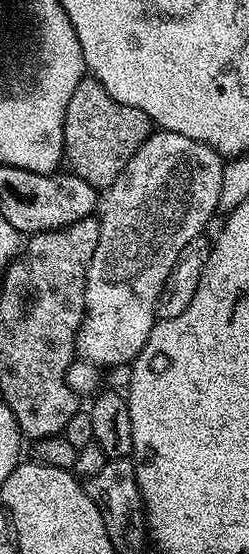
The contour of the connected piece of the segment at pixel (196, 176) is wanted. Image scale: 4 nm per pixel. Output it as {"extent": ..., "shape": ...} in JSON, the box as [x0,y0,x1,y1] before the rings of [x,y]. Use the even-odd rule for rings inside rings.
{"extent":[76,130,223,368],"shape":[[[154,130],[140,150],[132,154],[116,182],[105,189],[100,200],[100,242],[86,275],[86,316],[76,341],[76,352],[81,359],[114,368],[117,364],[129,365],[144,350],[144,342],[148,342],[148,334],[156,323],[154,311],[168,274],[176,266],[184,246],[207,231],[206,223],[218,209],[223,163],[223,157],[204,142],[184,138],[184,134]]]}

